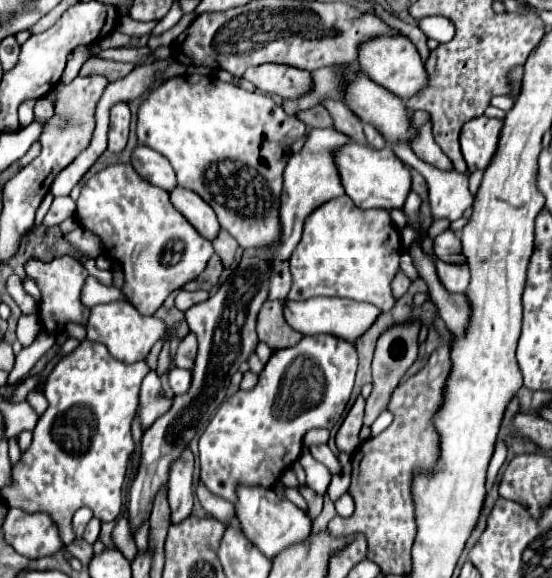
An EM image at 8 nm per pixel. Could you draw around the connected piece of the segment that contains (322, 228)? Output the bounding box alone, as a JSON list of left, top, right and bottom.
[289,196,401,312]

